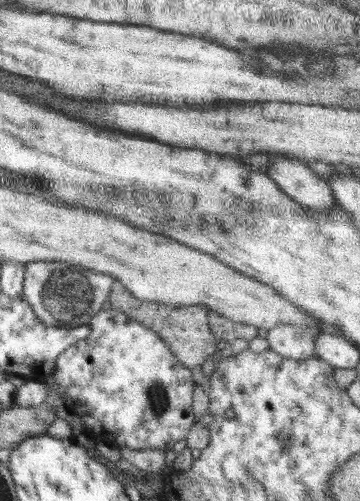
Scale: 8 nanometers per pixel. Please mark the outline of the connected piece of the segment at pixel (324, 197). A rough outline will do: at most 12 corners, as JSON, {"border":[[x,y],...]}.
{"border":[[274,160],[266,170],[304,208],[336,205],[329,183],[303,160]]}

